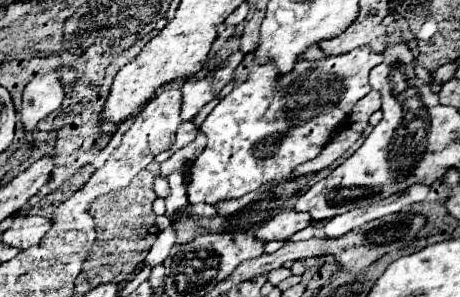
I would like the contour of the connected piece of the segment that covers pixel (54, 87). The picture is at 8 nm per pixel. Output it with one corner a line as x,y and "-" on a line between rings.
50,70
36,76
24,90
22,96
22,122
24,130
32,132
36,124
46,118
50,112
58,110
64,100
64,86
60,82
60,72

